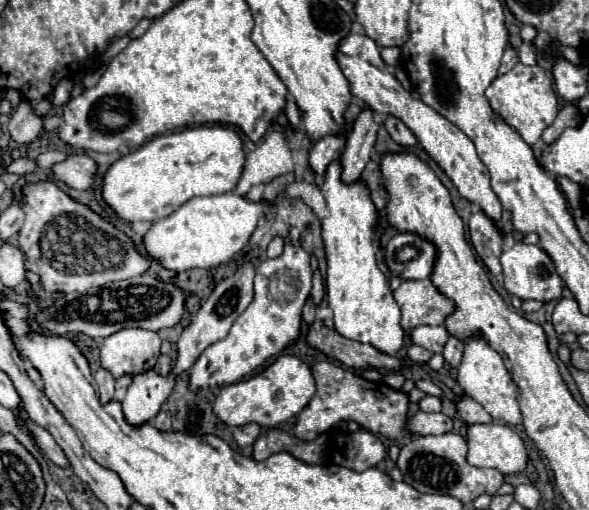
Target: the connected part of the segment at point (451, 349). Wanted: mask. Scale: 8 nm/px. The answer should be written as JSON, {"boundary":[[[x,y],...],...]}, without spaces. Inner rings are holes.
{"boundary":[[[449,337],[445,349],[443,349],[443,357],[451,367],[459,367],[461,357],[463,357],[463,343],[457,337]]]}

